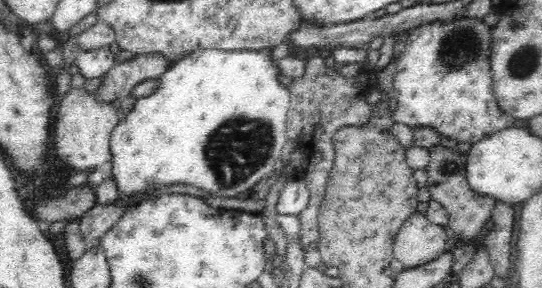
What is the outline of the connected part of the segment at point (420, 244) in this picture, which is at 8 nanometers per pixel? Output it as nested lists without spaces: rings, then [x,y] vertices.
[[[415,212],[401,226],[393,240],[393,255],[405,269],[417,268],[436,260],[450,249],[443,226],[433,224],[426,215]]]

